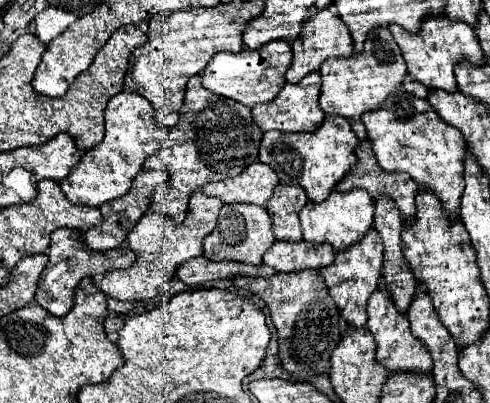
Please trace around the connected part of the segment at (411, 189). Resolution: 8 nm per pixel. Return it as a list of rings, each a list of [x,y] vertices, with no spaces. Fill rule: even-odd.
[[[360,140],[356,156],[358,156],[356,164],[336,184],[336,190],[348,192],[354,188],[364,188],[372,198],[386,194],[398,204],[404,220],[412,218],[416,212],[414,198],[418,192],[418,184],[414,184],[410,176],[402,176],[402,172],[398,172],[398,176],[394,176],[394,172],[382,172],[382,168],[378,168],[376,156],[368,140]]]

